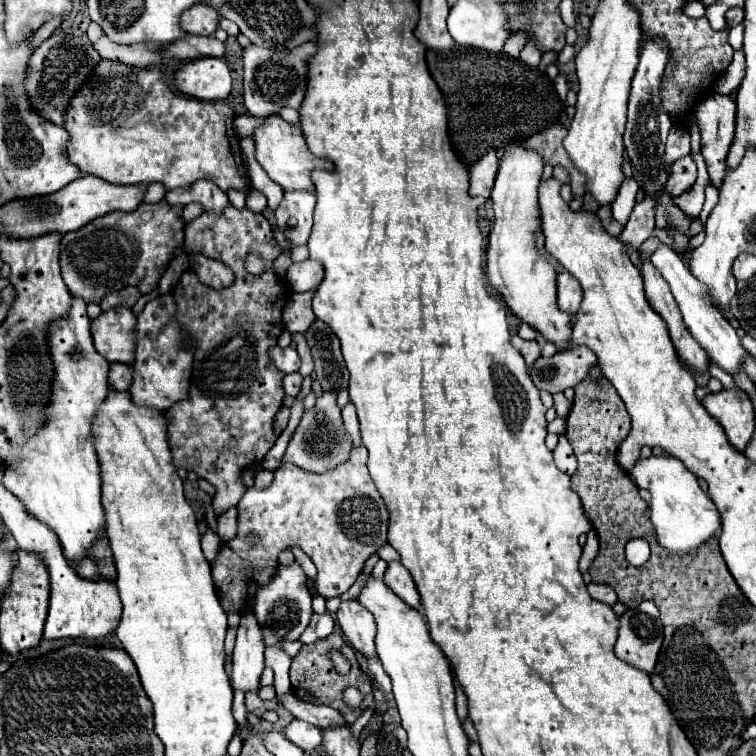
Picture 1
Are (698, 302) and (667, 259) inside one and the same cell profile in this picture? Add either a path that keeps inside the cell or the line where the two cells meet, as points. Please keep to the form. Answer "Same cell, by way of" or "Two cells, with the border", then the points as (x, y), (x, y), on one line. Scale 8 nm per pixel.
Same cell, by way of (690, 299), (669, 271)

